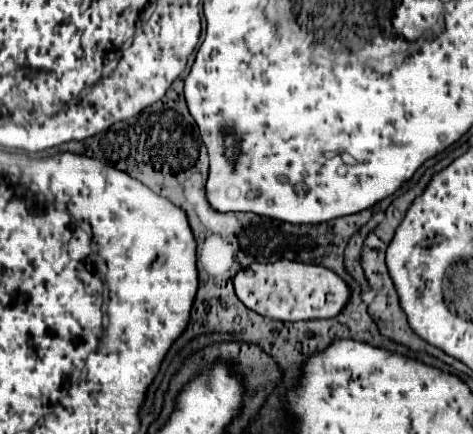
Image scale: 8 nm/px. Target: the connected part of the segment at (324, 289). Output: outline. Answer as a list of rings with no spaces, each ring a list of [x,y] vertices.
[[[287,259],[267,265],[253,263],[251,267],[235,275],[233,285],[237,297],[245,303],[245,307],[277,321],[309,321],[337,317],[351,297],[349,285],[335,271],[321,265],[309,265]]]

